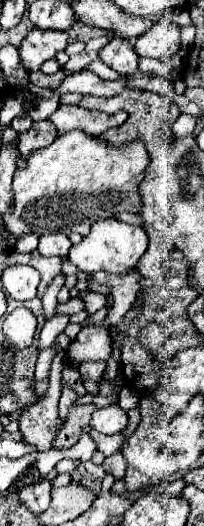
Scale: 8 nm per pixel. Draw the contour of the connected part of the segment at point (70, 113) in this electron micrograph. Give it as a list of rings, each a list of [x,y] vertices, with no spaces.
[[[59,105],[59,109],[49,117],[49,121],[57,127],[59,135],[73,129],[79,129],[89,135],[99,135],[111,127],[119,127],[125,119],[127,119],[125,111],[107,115],[103,111],[89,111],[77,105]]]

